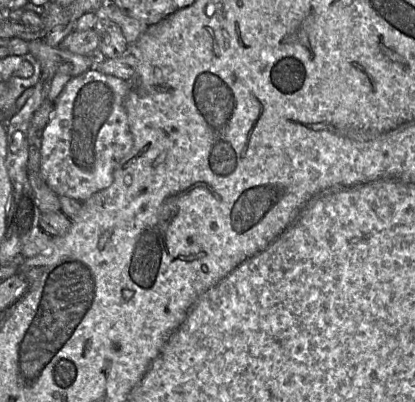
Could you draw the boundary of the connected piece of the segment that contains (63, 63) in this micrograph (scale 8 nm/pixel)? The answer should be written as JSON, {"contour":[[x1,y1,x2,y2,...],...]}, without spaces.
{"contour":[[44,39,28,41,28,49,40,63,41,75,47,79,52,79,56,73,75,77,93,68,96,62,96,56,74,54,60,46,51,47]]}

